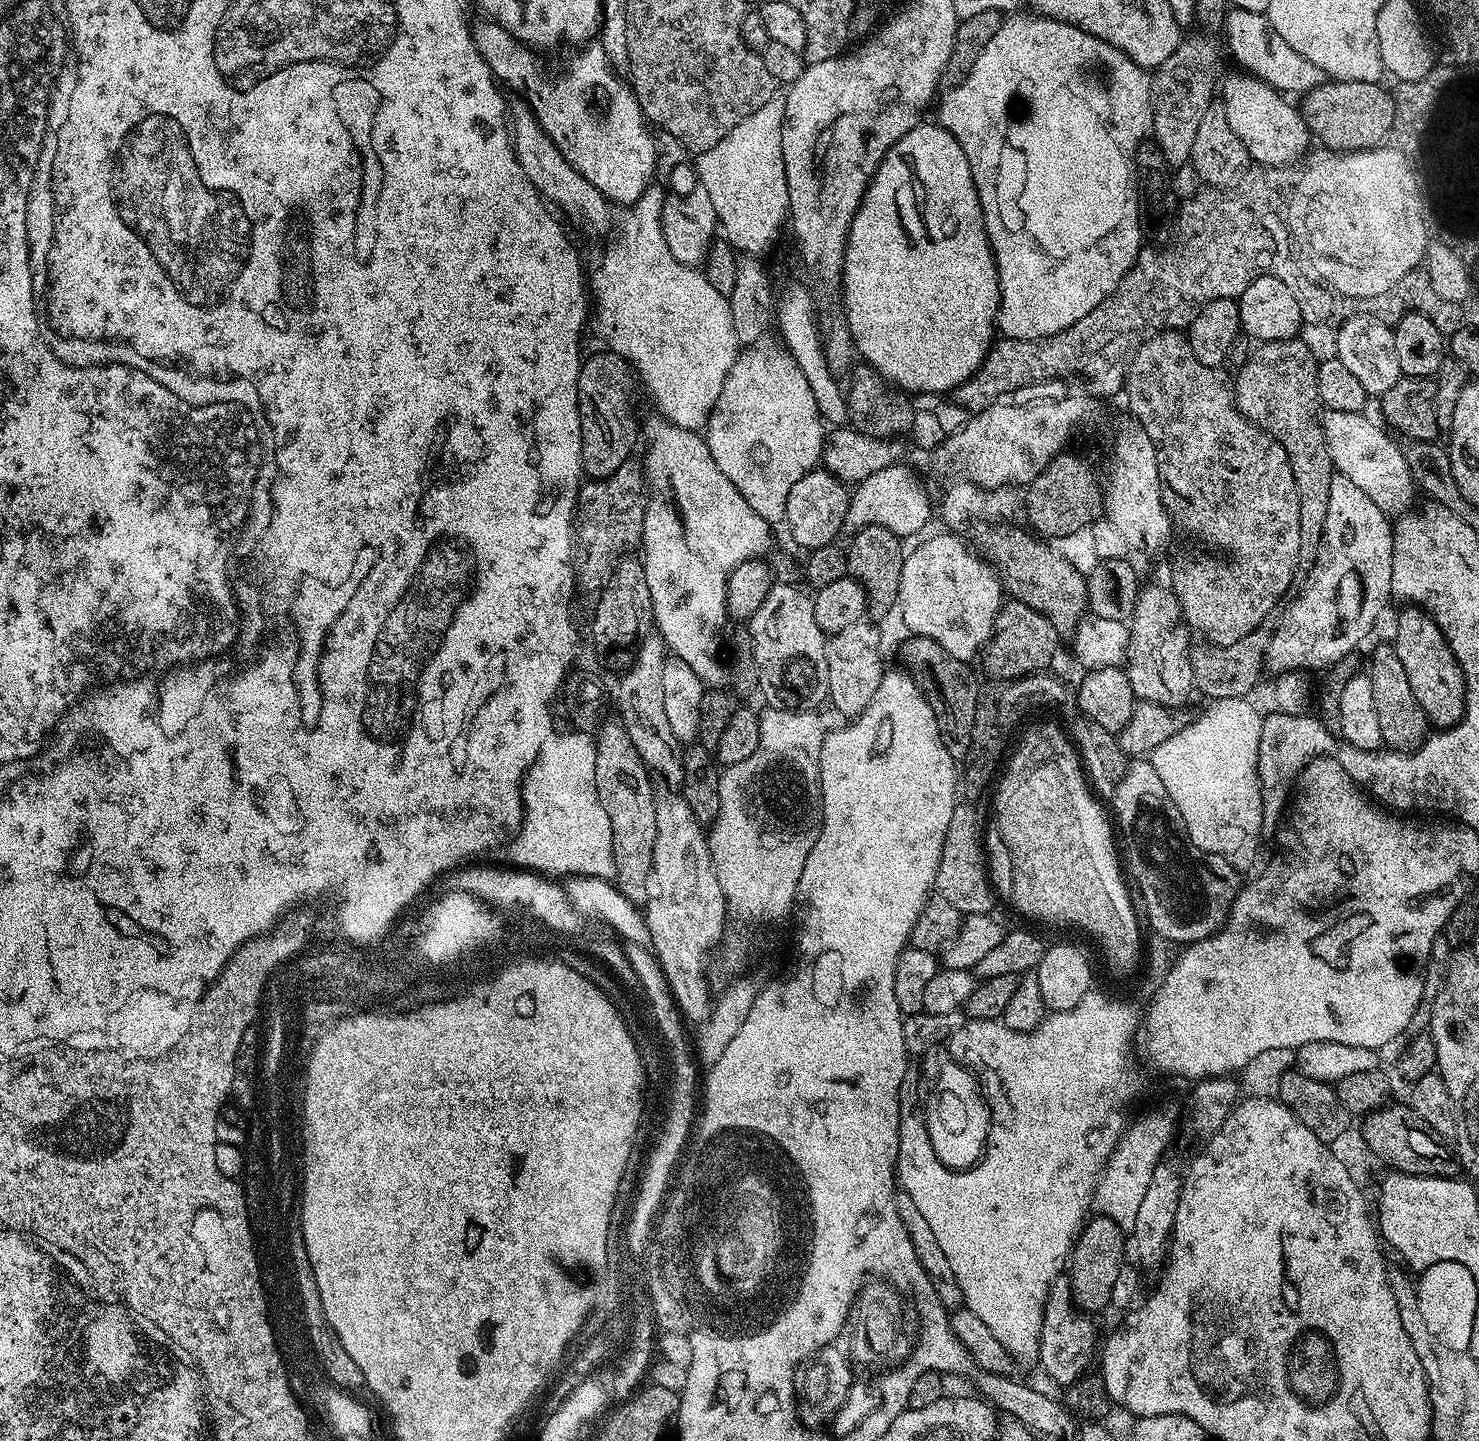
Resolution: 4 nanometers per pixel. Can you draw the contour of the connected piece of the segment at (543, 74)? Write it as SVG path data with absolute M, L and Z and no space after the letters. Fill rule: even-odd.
M480 18L480 21L472 24L472 37L474 46L482 54L482 58L486 58L493 77L505 89L513 88L514 91L521 92L525 96L521 97L532 109L542 130L573 170L592 183L613 205L631 206L644 196L646 186L651 185L654 180L656 136L648 133L650 124L644 119L644 111L640 108L636 95L632 93L631 87L625 81L624 84L620 81L623 79L614 71L600 43L592 42L581 47L580 56L574 57L568 64L568 76L562 77L555 84L548 77L547 70L540 68L540 60L536 57L539 55L528 45L515 40L502 25L495 24L487 18Z

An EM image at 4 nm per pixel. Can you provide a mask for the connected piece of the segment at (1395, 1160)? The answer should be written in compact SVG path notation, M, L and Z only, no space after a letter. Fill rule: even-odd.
M1389 1102L1383 1108L1376 1108L1363 1117L1364 1120L1364 1144L1380 1160L1385 1160L1389 1169L1405 1172L1407 1176L1450 1176L1459 1177L1462 1165L1453 1149L1440 1135L1434 1131L1422 1117L1417 1114L1407 1103L1395 1104Z

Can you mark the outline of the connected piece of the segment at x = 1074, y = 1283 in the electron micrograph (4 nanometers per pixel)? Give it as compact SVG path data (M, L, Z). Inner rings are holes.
M1093 1215L1080 1230L1072 1245L1070 1257L1070 1283L1072 1301L1085 1313L1100 1312L1112 1303L1112 1287L1118 1278L1118 1270L1126 1267L1124 1260L1124 1244L1126 1248L1125 1229L1118 1226L1109 1216Z

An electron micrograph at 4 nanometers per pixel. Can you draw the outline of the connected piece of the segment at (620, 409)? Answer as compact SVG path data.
M601 350L592 357L585 359L580 365L578 374L578 414L582 426L582 454L580 466L585 477L601 480L618 466L625 464L633 455L632 447L636 444L636 412L632 409L632 376L634 369L623 356L617 352Z

